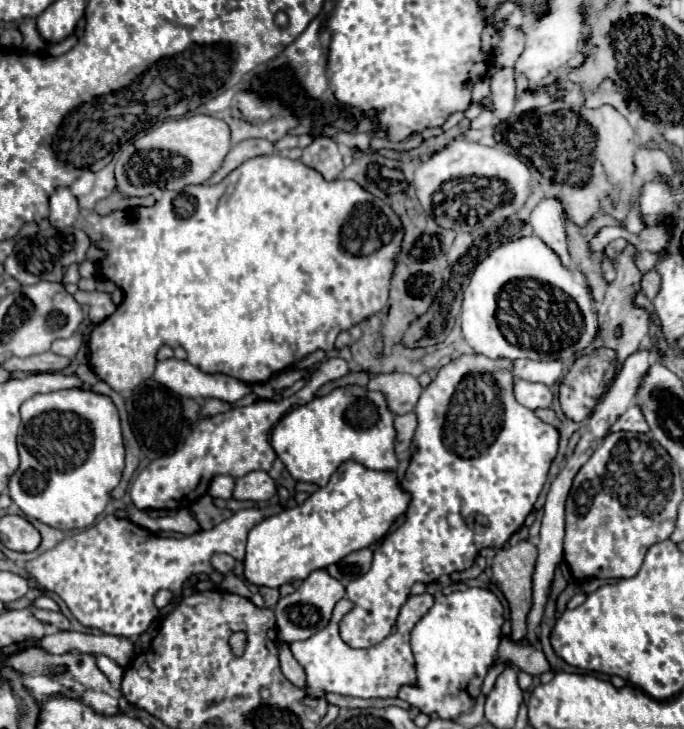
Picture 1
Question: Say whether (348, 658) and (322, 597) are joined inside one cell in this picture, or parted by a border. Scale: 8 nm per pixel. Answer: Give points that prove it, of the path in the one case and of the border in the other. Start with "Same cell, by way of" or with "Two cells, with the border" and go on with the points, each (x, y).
Two cells, with the border (291, 644), (294, 641), (309, 639), (318, 631), (324, 629), (330, 622), (336, 603), (345, 596)

